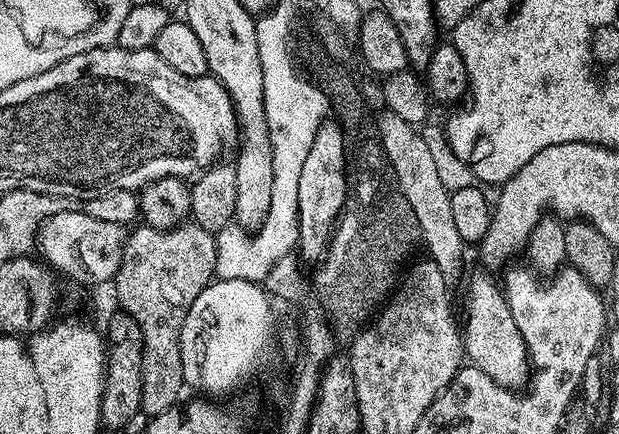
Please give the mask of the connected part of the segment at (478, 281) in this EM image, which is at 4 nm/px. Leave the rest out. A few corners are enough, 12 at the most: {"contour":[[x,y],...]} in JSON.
{"contour":[[468,279],[468,361],[500,386],[530,381],[502,287]]}

